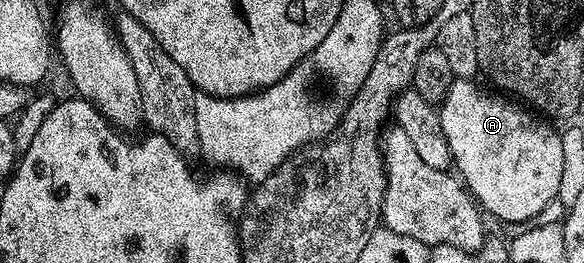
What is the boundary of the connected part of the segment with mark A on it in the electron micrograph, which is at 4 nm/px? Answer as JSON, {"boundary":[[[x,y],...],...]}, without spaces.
{"boundary":[[[454,78],[445,102],[440,104],[441,128],[447,137],[447,145],[455,160],[456,170],[468,192],[486,212],[505,223],[525,225],[533,219],[549,202],[554,202],[559,193],[559,180],[563,178],[563,141],[558,128],[548,127],[541,117],[533,119],[534,112],[502,97],[488,95],[481,87],[476,87],[473,79]]]}

